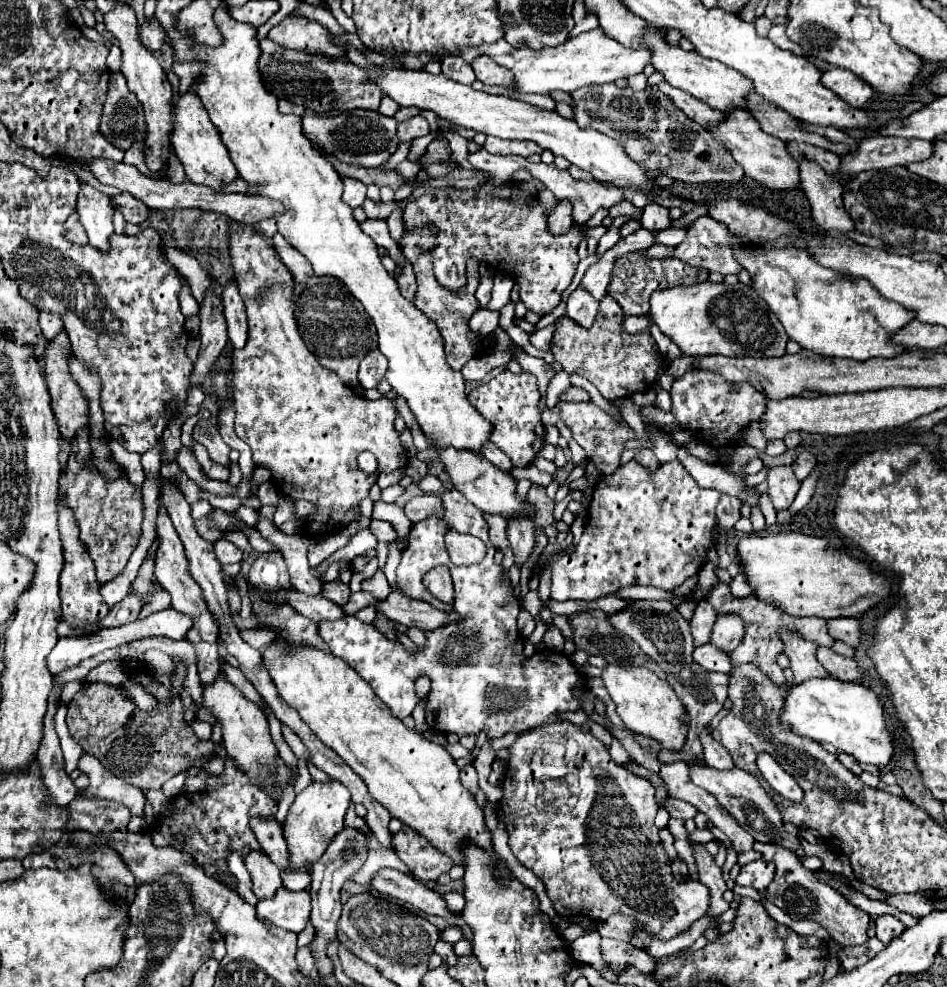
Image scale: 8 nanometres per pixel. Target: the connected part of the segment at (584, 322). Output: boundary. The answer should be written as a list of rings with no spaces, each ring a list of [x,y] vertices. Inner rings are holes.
[[[584,286],[576,288],[568,302],[566,302],[566,316],[572,318],[574,322],[578,322],[580,326],[592,326],[594,318],[598,312],[598,302],[594,300],[594,296],[584,290]]]

